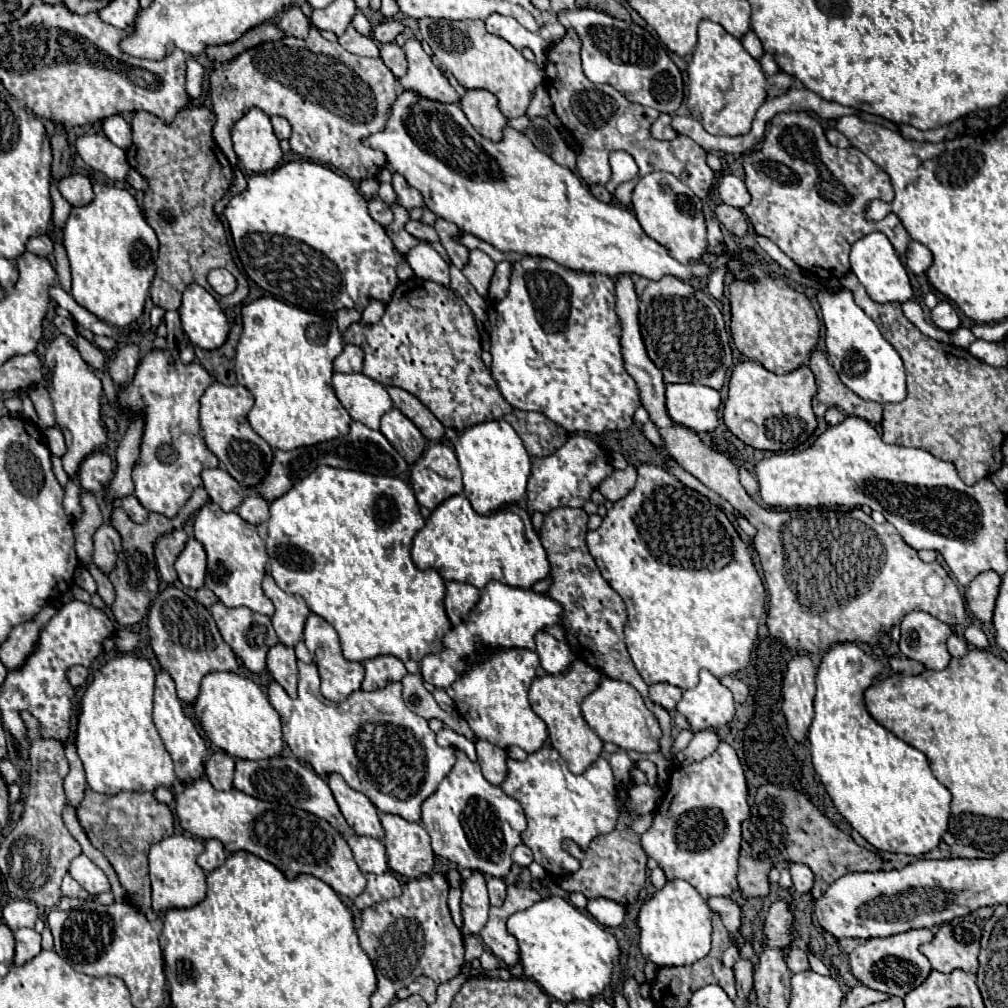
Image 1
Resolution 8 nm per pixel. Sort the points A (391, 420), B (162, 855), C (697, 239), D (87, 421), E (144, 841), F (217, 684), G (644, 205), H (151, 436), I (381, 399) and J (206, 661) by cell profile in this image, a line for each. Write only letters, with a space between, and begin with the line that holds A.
A
B
C G
D
E
F
H
I
J

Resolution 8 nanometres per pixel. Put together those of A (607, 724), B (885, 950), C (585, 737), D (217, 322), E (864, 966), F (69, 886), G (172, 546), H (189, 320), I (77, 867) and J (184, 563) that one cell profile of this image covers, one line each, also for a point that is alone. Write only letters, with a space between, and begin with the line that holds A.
A
B E
C
D H
F
G
I
J

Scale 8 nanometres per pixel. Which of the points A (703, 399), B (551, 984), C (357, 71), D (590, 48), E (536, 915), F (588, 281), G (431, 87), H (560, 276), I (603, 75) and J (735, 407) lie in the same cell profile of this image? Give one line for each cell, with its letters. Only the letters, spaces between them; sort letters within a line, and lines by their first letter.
A
B E
C
D I
F H
G
J

